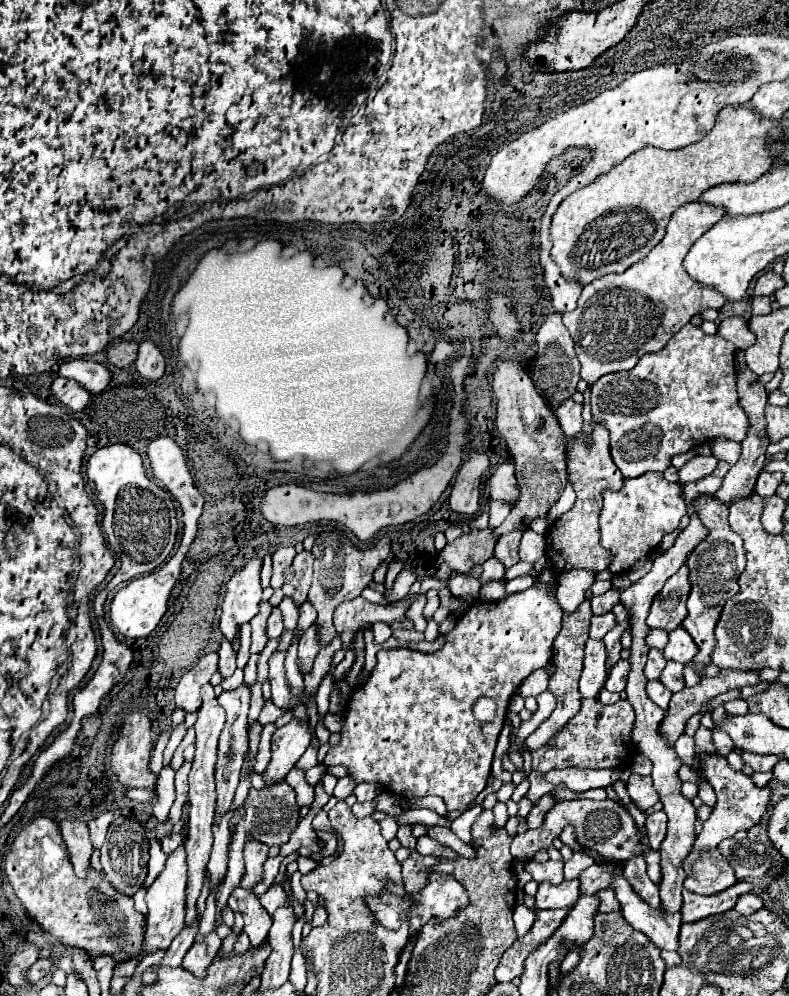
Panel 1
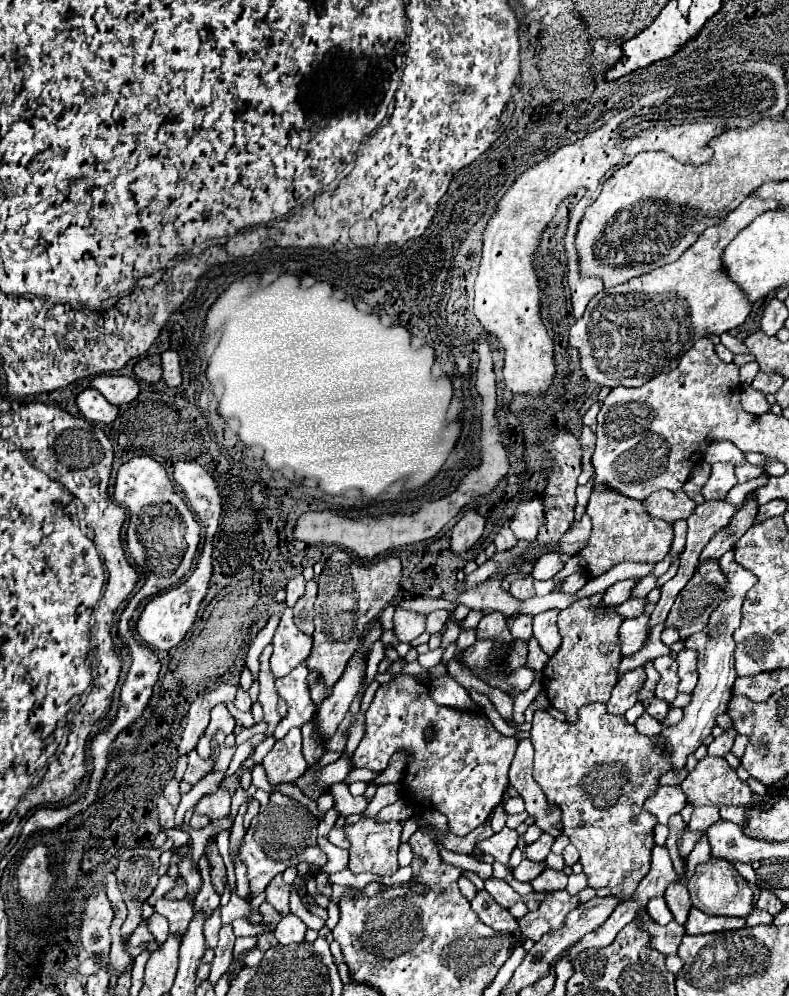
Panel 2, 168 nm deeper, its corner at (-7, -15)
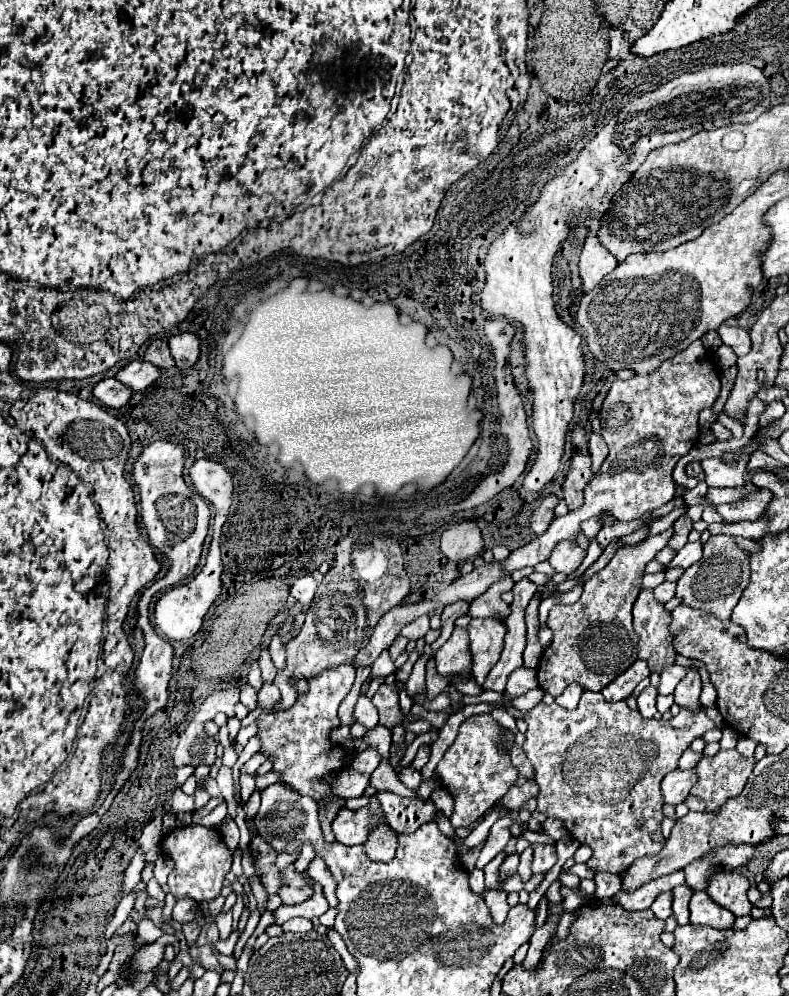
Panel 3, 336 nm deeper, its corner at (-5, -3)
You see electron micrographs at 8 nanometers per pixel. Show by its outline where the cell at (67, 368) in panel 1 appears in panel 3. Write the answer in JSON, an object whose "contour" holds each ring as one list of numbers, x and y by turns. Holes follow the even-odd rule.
{"contour":[[133,360,133,362,125,364,115,374,115,378,133,390,145,390,147,386,151,386,157,380,159,374,161,374,161,368,157,368,145,360]]}

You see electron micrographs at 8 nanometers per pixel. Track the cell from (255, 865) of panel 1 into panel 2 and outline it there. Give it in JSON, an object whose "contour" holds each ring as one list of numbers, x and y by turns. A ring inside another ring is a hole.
{"contour":[[279,874,275,880,271,880,271,884,267,886,267,902,281,914,287,916,291,914,289,910,289,896,291,896,291,886,283,882,283,876]]}

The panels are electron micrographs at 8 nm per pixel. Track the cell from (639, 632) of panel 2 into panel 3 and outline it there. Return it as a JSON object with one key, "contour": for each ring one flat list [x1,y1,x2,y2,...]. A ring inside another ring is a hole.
{"contour":[[641,590,633,604,633,628,639,636,637,654,655,672,661,672,665,666,673,664,675,658,675,648,669,634,671,614,663,610,663,604,653,598,653,590]]}

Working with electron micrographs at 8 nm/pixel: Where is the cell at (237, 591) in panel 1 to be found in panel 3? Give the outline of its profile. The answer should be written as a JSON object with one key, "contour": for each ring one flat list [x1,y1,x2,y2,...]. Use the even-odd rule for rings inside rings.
{"contour":[[245,684,240,689,240,701,249,708,249,711,257,707,257,692,249,684]]}

